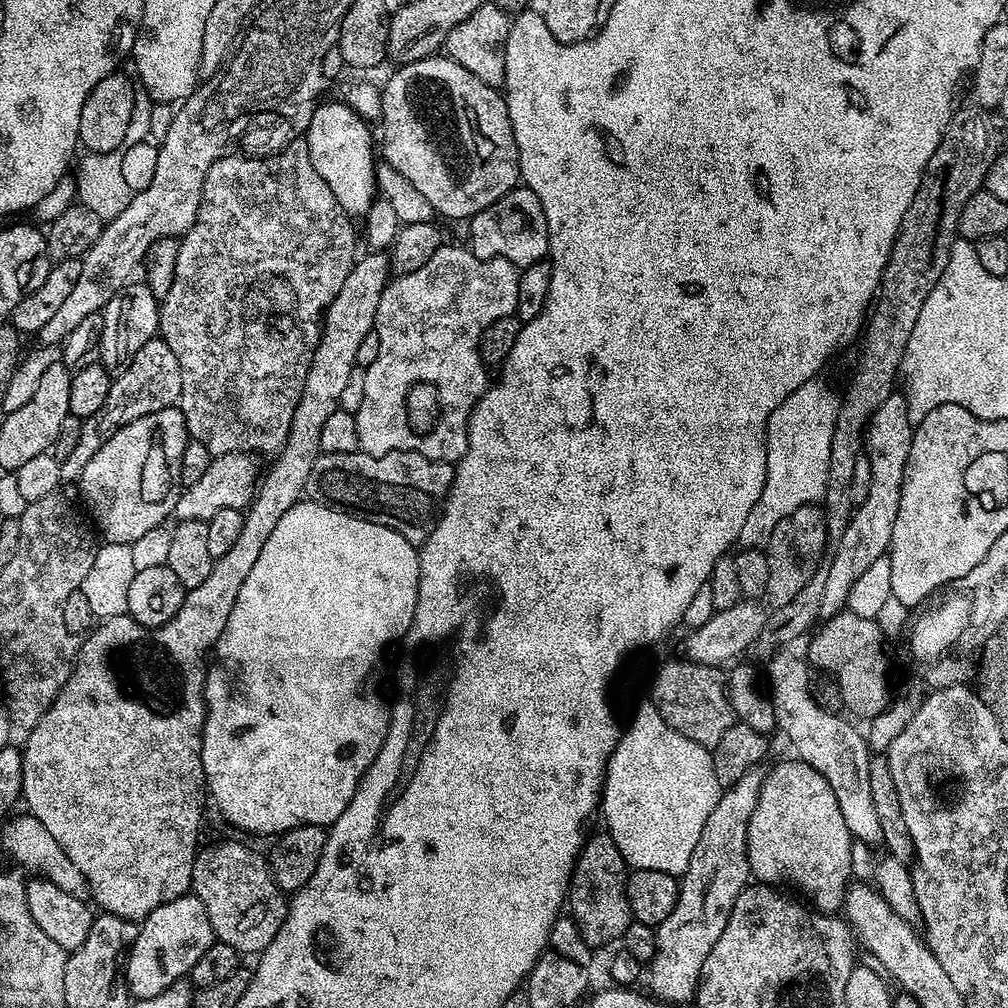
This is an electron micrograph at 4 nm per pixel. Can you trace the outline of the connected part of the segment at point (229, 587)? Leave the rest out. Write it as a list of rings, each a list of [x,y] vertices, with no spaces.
[[[372,250],[367,254],[369,256],[361,255],[352,265],[350,274],[346,274],[346,282],[342,282],[342,290],[338,290],[336,297],[330,301],[322,313],[320,340],[312,355],[310,370],[306,374],[306,386],[302,386],[302,398],[298,400],[298,410],[294,410],[290,434],[286,438],[283,448],[275,453],[273,460],[276,461],[273,462],[272,469],[265,476],[263,473],[256,495],[253,496],[252,503],[248,505],[244,512],[242,534],[238,534],[234,546],[230,546],[230,550],[226,550],[226,554],[222,554],[222,558],[214,561],[210,574],[204,579],[202,586],[185,591],[182,606],[178,610],[178,614],[174,614],[174,618],[170,618],[170,622],[166,622],[157,628],[144,628],[134,617],[125,614],[110,617],[97,623],[92,631],[83,637],[66,686],[62,686],[62,690],[56,695],[56,701],[52,703],[50,710],[46,710],[46,714],[38,722],[38,726],[34,726],[27,733],[28,741],[22,744],[22,755],[24,757],[22,762],[23,803],[28,803],[27,811],[34,818],[38,818],[38,822],[42,822],[42,826],[46,826],[46,830],[50,830],[54,842],[58,842],[58,846],[62,846],[62,850],[66,850],[66,858],[70,858],[70,862],[74,862],[74,866],[78,866],[78,870],[82,870],[82,874],[88,883],[88,895],[91,903],[97,909],[100,907],[101,913],[109,912],[118,918],[142,922],[151,912],[158,910],[158,906],[162,906],[166,902],[174,902],[174,898],[179,896],[189,895],[192,887],[192,867],[198,853],[196,839],[200,836],[200,807],[204,804],[204,796],[206,800],[206,777],[202,766],[202,754],[200,753],[200,737],[204,731],[204,714],[206,711],[204,707],[204,683],[208,677],[210,650],[215,649],[218,638],[230,618],[230,610],[234,610],[234,598],[238,598],[238,590],[242,590],[242,582],[246,582],[246,577],[250,575],[250,569],[254,567],[254,562],[258,562],[258,554],[262,554],[262,546],[266,546],[266,538],[270,538],[270,533],[274,530],[274,526],[278,526],[282,514],[286,514],[286,510],[290,510],[290,506],[300,503],[305,495],[304,483],[306,478],[310,474],[310,469],[314,467],[314,462],[322,454],[320,451],[322,425],[326,423],[326,418],[330,418],[330,414],[334,414],[336,409],[339,408],[342,390],[345,388],[350,374],[358,367],[356,363],[358,345],[366,339],[366,334],[370,334],[375,329],[378,302],[382,302],[382,290],[388,285],[390,279],[390,260],[380,250]]]

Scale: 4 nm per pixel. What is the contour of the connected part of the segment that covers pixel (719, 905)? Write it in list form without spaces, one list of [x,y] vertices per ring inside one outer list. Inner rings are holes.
[[[759,767],[749,769],[738,782],[725,787],[720,793],[718,806],[710,810],[710,818],[706,818],[706,826],[702,826],[702,835],[698,838],[698,846],[694,846],[694,854],[690,854],[690,866],[686,866],[683,876],[679,877],[680,893],[676,899],[674,910],[660,924],[655,925],[656,955],[647,965],[646,972],[656,972],[656,990],[651,995],[669,1005],[684,1004],[696,995],[696,985],[700,982],[700,971],[704,965],[706,954],[714,950],[714,942],[722,938],[722,930],[726,930],[726,922],[734,910],[734,902],[743,888],[749,887],[748,847],[746,846],[746,830],[750,814],[758,802],[760,786],[764,783],[765,773]]]

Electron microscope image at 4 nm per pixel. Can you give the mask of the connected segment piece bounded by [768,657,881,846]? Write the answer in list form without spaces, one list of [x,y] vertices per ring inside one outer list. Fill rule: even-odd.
[[[801,657],[800,659],[782,660],[777,664],[776,682],[768,691],[771,706],[774,708],[777,731],[781,731],[786,736],[795,750],[793,753],[800,760],[806,761],[808,765],[814,767],[826,778],[830,788],[834,791],[838,808],[842,812],[846,828],[850,830],[853,839],[865,842],[869,846],[875,845],[881,839],[881,830],[870,793],[870,759],[872,753],[868,748],[867,737],[861,729],[859,731],[854,725],[816,702],[810,686],[810,674],[812,672],[808,662]]]

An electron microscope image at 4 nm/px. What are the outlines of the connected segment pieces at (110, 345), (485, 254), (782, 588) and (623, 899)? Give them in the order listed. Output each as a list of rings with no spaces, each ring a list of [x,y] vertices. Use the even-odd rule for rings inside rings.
[[[129,282],[114,294],[114,298],[110,298],[103,310],[105,321],[102,330],[98,333],[98,363],[112,377],[126,370],[134,354],[138,354],[146,342],[157,339],[160,331],[160,305],[161,301],[144,282]]]
[[[512,188],[505,196],[498,198],[498,202],[486,206],[486,210],[471,217],[468,226],[467,243],[470,251],[479,260],[502,258],[517,266],[523,266],[548,256],[546,214],[542,214],[542,202],[538,202],[538,194],[534,194],[534,190],[529,188]]]
[[[807,504],[794,510],[794,514],[777,522],[766,541],[768,565],[770,566],[770,582],[766,582],[768,591],[766,600],[767,603],[772,603],[773,609],[786,606],[786,602],[790,602],[790,598],[796,597],[798,590],[802,590],[802,586],[810,582],[816,570],[817,561],[815,559],[803,560],[800,556],[823,557],[826,541],[827,526],[824,524],[824,513],[819,507]]]
[[[600,830],[597,836],[585,839],[580,856],[572,867],[572,878],[568,882],[566,908],[576,929],[588,943],[589,948],[599,950],[603,944],[612,944],[623,937],[624,931],[633,923],[628,890],[626,887],[626,865],[618,846],[614,846],[607,831]]]

